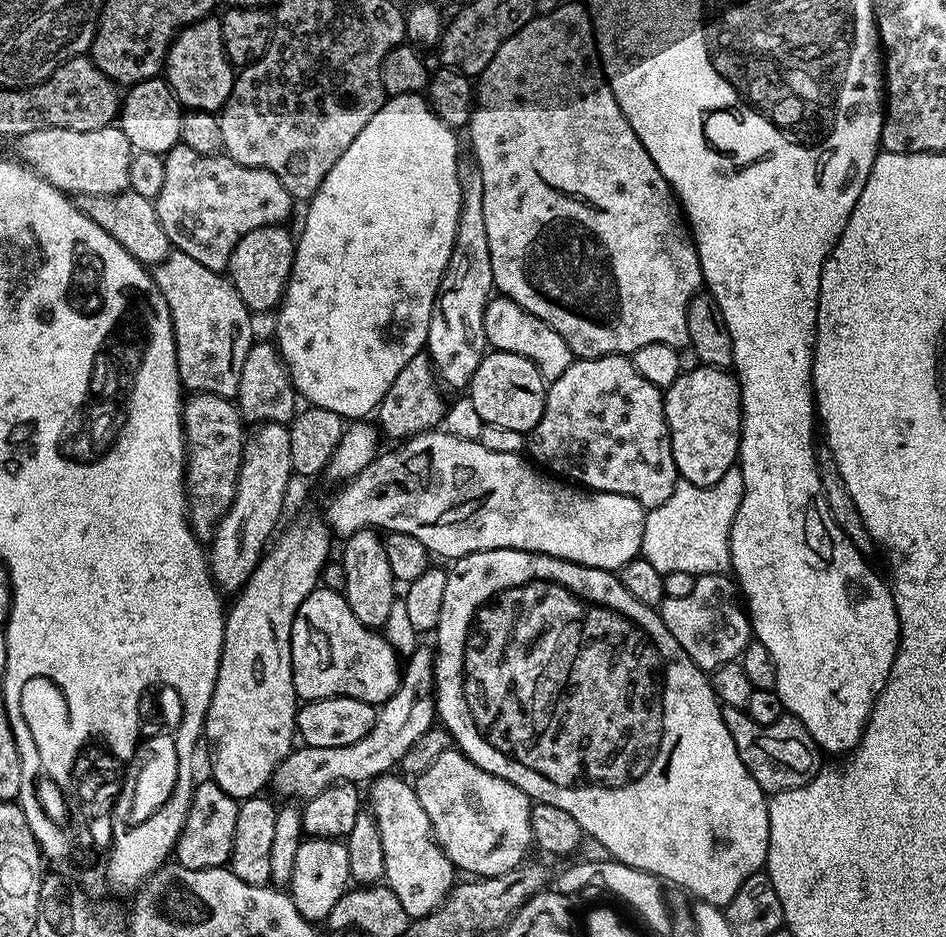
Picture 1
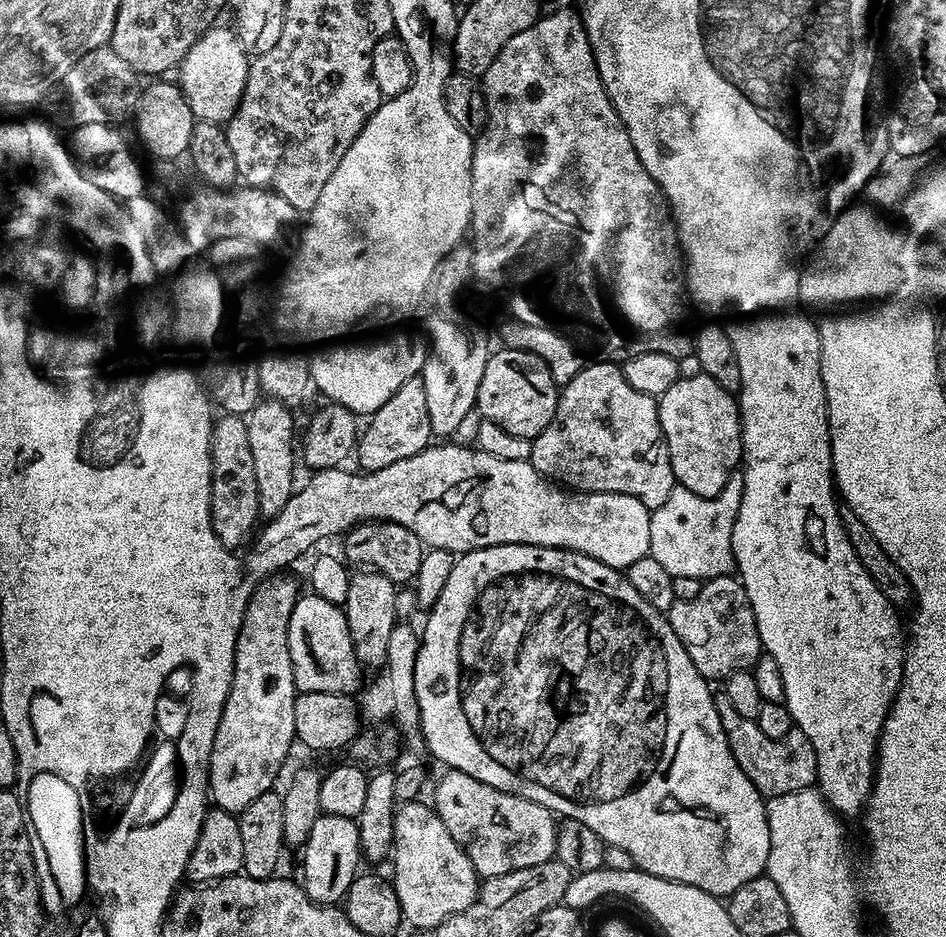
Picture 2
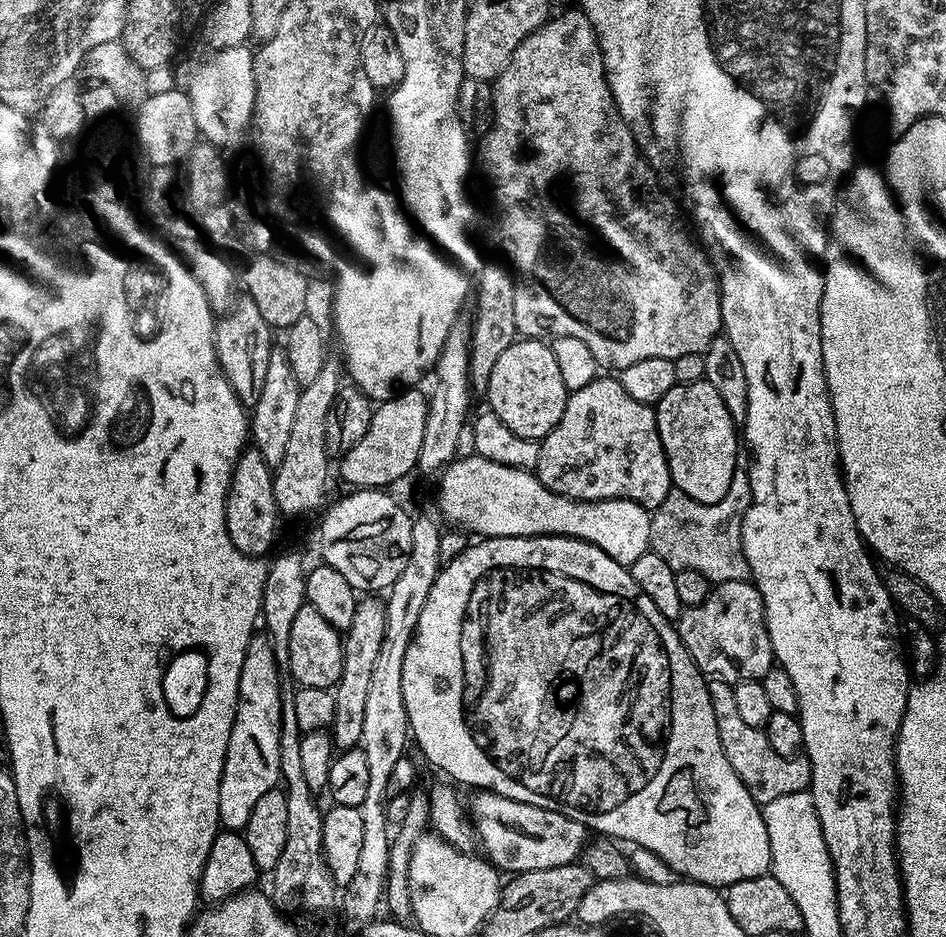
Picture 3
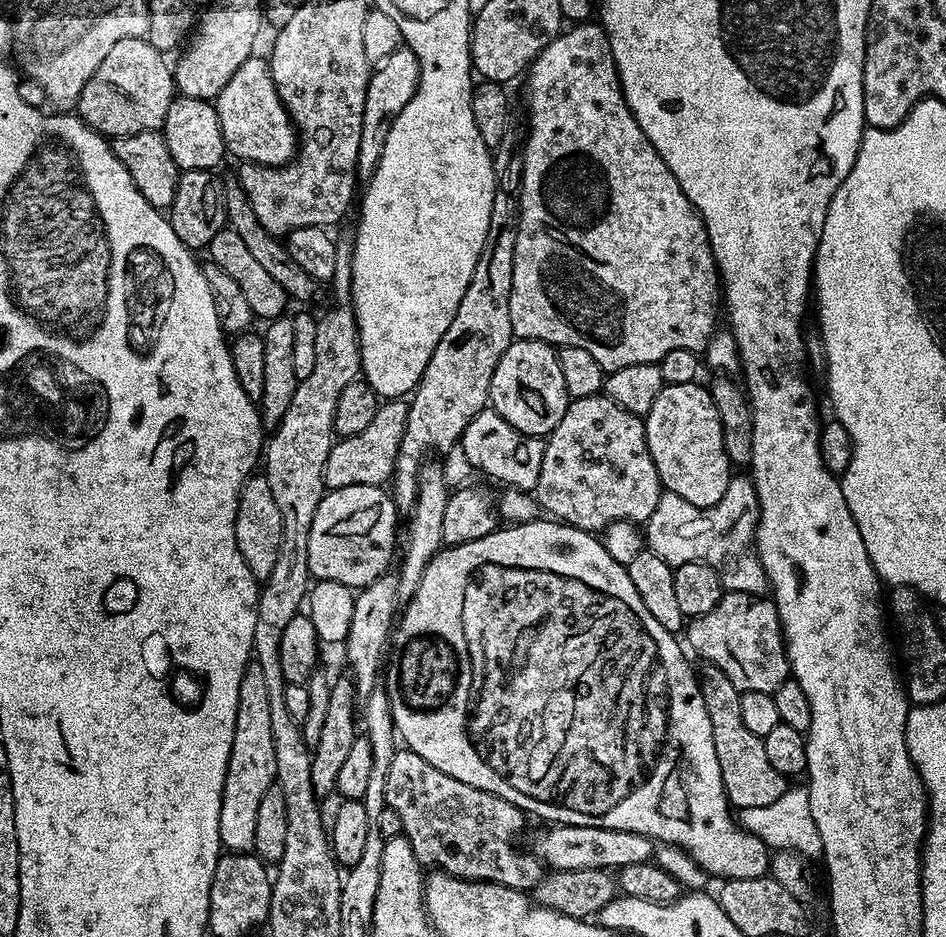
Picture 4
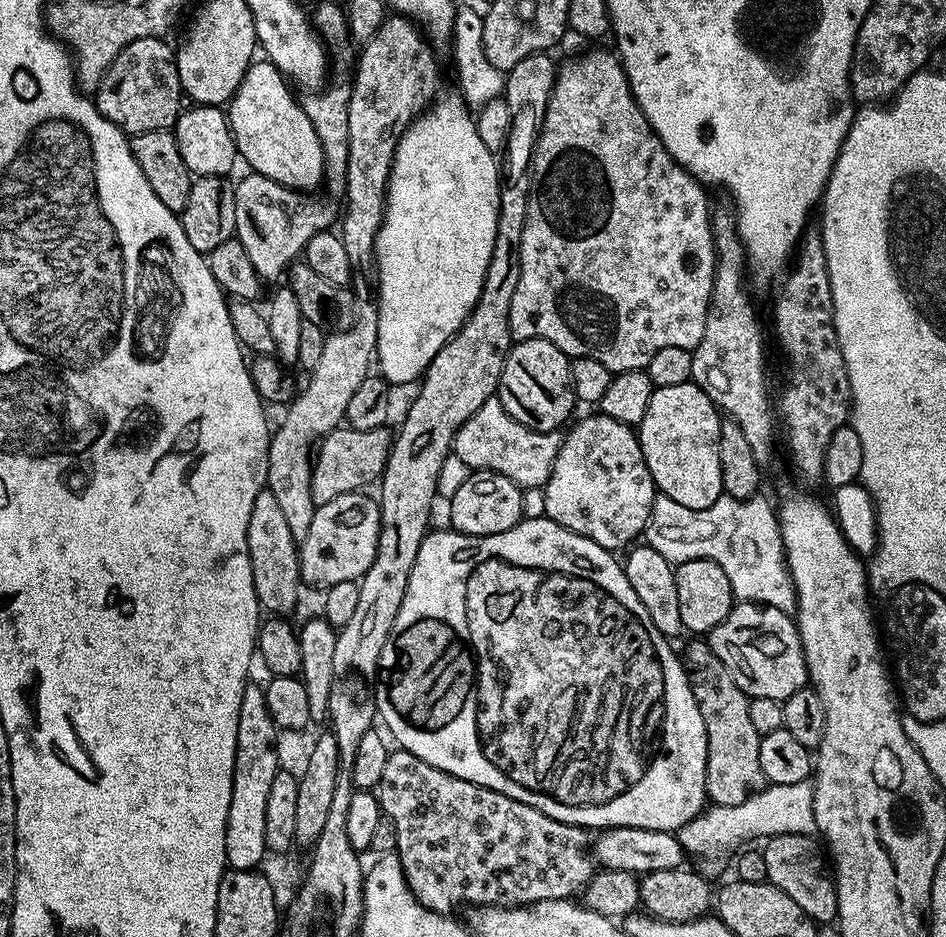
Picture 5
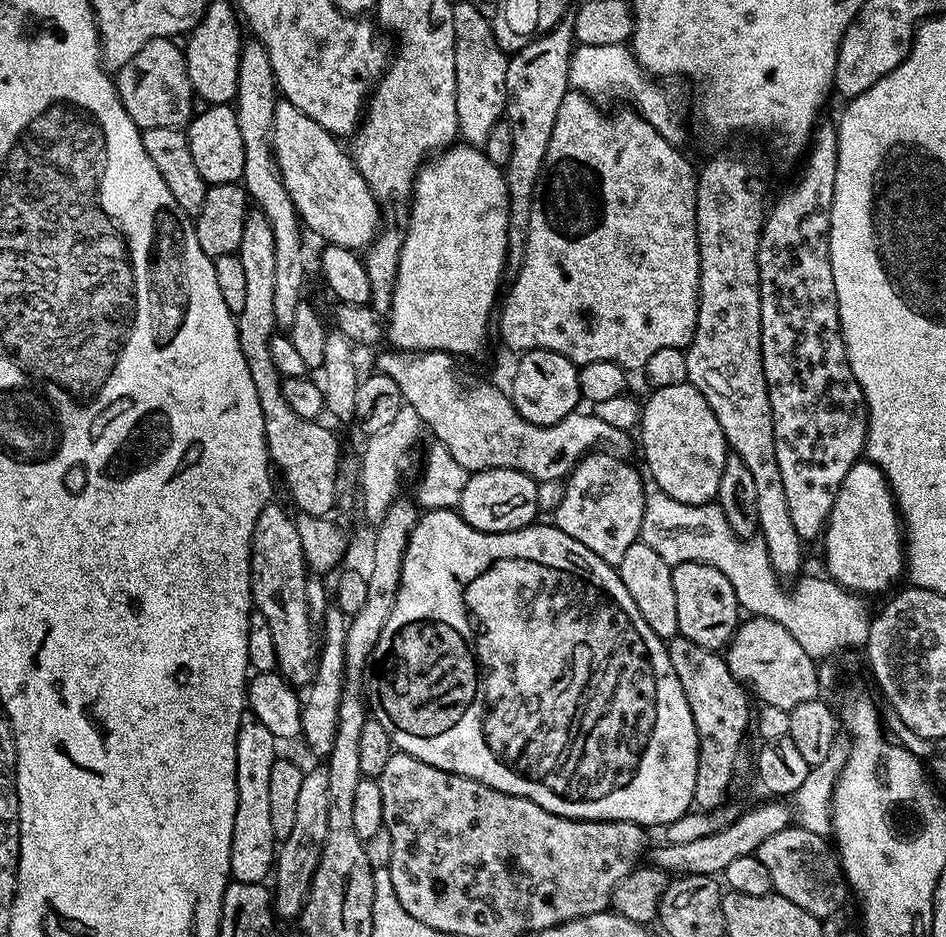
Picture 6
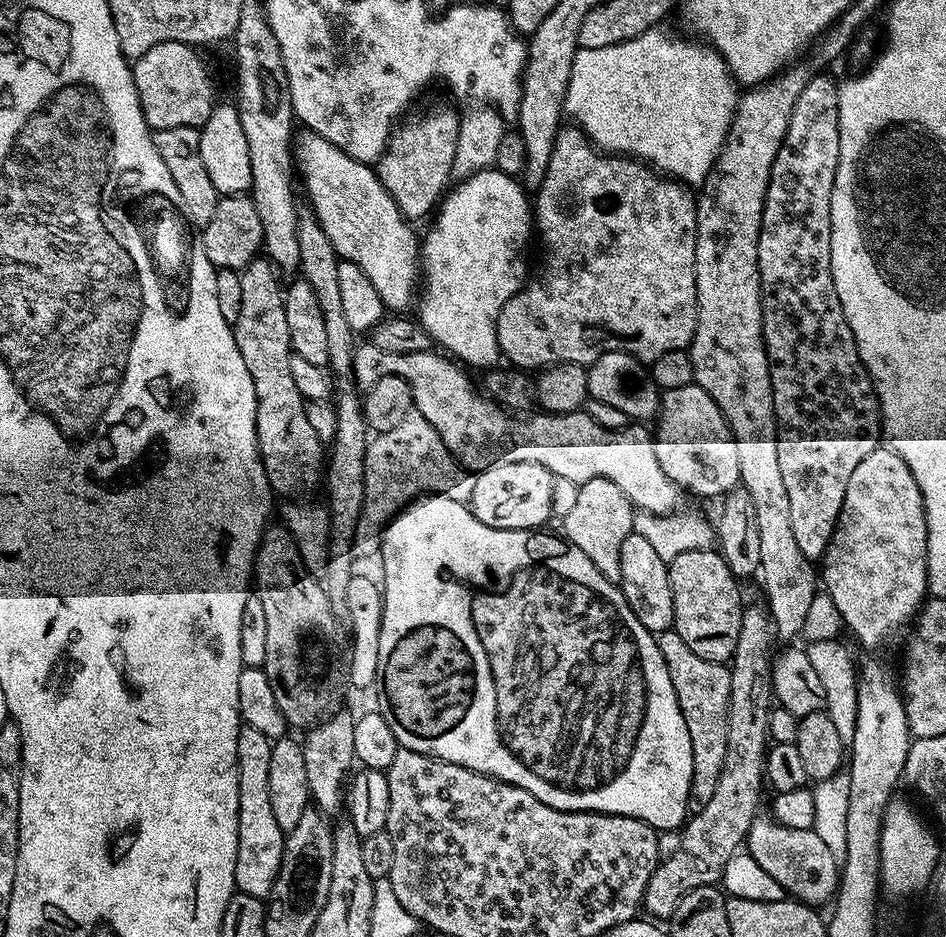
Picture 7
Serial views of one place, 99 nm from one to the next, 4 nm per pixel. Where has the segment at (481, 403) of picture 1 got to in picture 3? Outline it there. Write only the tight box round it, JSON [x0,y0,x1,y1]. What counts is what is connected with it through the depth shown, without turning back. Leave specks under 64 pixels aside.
[486,338,569,442]

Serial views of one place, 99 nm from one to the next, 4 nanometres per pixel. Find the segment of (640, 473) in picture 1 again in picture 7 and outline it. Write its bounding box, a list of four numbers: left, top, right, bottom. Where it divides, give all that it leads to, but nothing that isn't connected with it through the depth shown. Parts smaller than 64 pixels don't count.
[562,478,636,582]

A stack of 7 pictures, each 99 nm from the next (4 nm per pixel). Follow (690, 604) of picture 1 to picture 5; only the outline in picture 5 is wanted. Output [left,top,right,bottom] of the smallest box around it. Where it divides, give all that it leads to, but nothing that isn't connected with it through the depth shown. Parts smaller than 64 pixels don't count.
[706,603,809,702]

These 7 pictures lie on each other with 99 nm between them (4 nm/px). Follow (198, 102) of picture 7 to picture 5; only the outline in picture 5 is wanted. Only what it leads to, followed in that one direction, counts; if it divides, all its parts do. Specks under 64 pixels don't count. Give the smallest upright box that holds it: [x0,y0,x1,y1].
[94,36,182,134]

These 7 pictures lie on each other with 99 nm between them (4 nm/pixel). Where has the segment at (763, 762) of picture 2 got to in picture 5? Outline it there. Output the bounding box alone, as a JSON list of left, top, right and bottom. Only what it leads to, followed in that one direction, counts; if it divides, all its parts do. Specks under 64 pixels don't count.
[682,638,766,806]

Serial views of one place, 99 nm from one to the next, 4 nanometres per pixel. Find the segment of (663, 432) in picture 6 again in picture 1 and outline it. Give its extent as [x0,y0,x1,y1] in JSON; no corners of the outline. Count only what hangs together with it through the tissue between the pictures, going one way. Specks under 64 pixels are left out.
[664,366,740,488]

